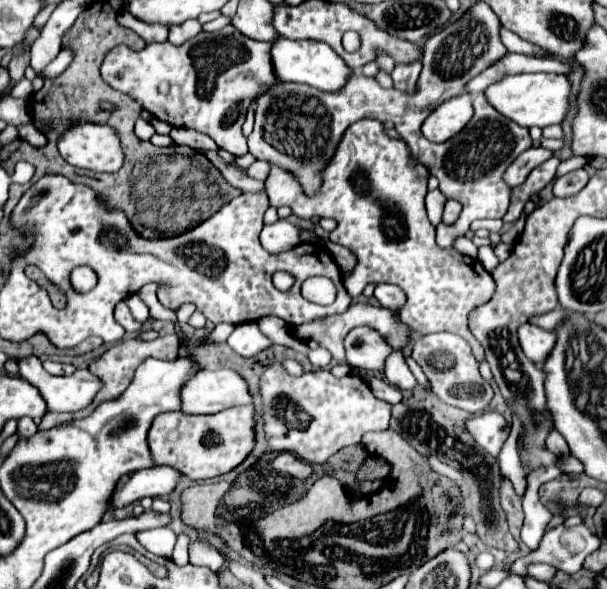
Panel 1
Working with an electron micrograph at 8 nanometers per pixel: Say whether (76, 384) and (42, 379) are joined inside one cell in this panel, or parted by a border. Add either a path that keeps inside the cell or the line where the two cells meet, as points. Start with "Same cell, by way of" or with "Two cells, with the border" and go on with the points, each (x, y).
Same cell, by way of (59, 383)

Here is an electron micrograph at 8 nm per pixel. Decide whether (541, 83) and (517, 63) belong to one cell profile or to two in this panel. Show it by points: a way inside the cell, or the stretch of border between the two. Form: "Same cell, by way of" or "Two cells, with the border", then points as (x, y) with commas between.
Two cells, with the border (485, 93), (487, 87), (497, 84), (499, 81), (502, 81), (506, 76), (515, 76), (518, 74), (531, 73), (554, 73), (561, 75), (569, 75)

